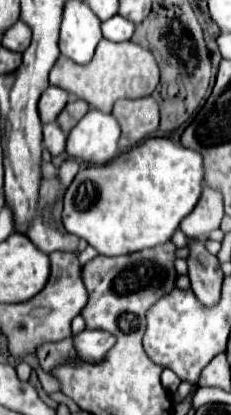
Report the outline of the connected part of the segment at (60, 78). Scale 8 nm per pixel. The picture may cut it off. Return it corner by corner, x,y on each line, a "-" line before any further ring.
102,39
98,43
96,53
90,63
78,65
66,57
60,57
50,71
50,85
56,85
56,87
68,91
72,97
88,101
90,107
106,111
106,113
112,111
112,107
118,99
148,97
156,89
158,79
160,79
158,65
156,65
154,55
148,49
144,49
132,41
114,43
108,39

